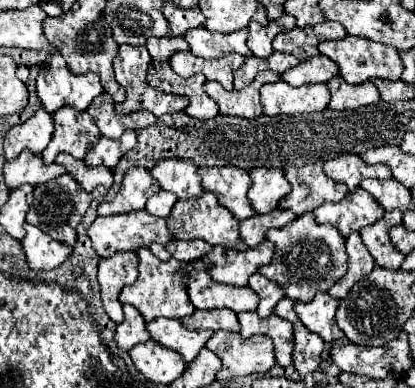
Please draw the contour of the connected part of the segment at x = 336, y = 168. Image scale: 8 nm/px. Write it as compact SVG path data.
M341 155L325 163L325 175L337 183L345 183L351 191L369 177L381 181L391 179L391 169L387 169L387 165L367 165L359 155Z

